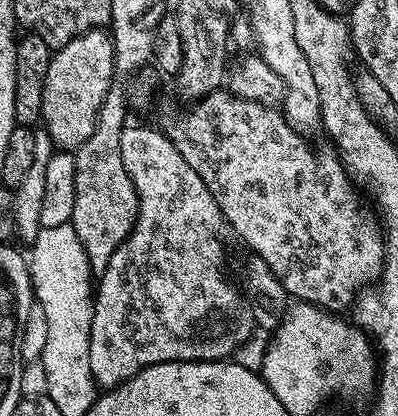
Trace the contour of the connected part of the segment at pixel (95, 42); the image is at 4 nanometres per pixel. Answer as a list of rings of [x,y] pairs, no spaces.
[[[106,30],[86,31],[84,35],[76,35],[69,41],[69,45],[58,48],[52,54],[49,61],[49,73],[45,73],[45,97],[43,98],[43,118],[41,120],[42,130],[49,133],[52,143],[56,148],[64,151],[74,152],[76,147],[80,147],[89,138],[89,133],[97,125],[97,113],[113,86],[116,78],[115,69],[115,46],[110,34]]]

